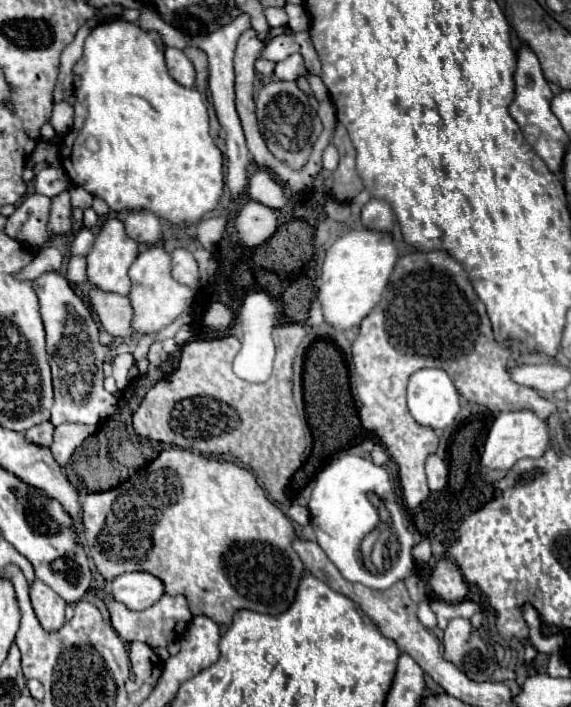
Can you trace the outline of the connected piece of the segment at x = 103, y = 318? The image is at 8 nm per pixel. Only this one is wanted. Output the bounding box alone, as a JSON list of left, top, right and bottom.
[90,288,132,338]

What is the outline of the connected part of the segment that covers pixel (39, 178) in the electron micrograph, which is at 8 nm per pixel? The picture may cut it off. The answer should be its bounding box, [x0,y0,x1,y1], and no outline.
[34,168,72,196]

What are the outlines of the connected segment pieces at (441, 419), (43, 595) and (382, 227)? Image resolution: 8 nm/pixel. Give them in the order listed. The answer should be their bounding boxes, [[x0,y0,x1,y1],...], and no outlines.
[[408,368,460,430],[30,580,68,632],[362,198,394,232]]

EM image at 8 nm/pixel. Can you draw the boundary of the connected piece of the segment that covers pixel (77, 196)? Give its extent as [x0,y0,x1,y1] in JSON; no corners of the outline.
[70,186,92,208]

